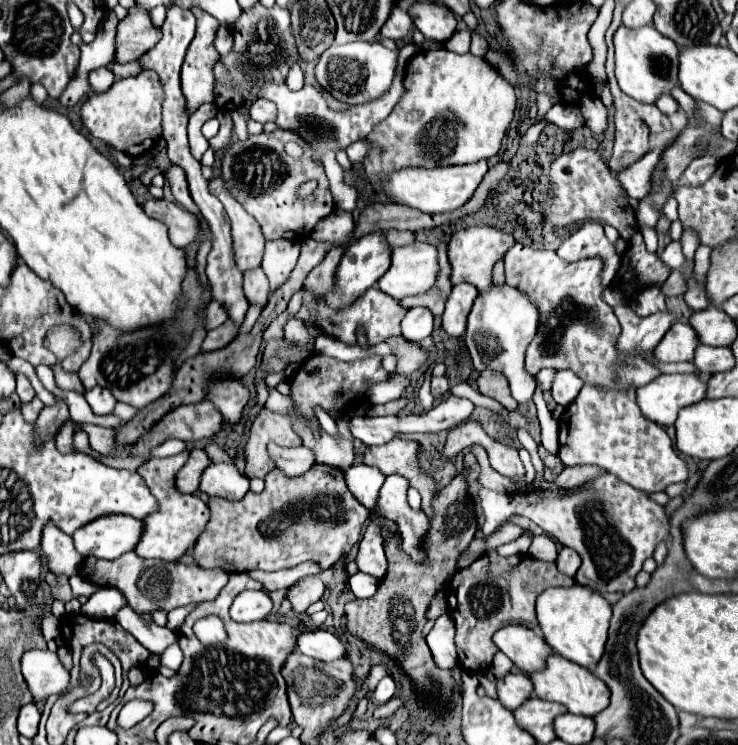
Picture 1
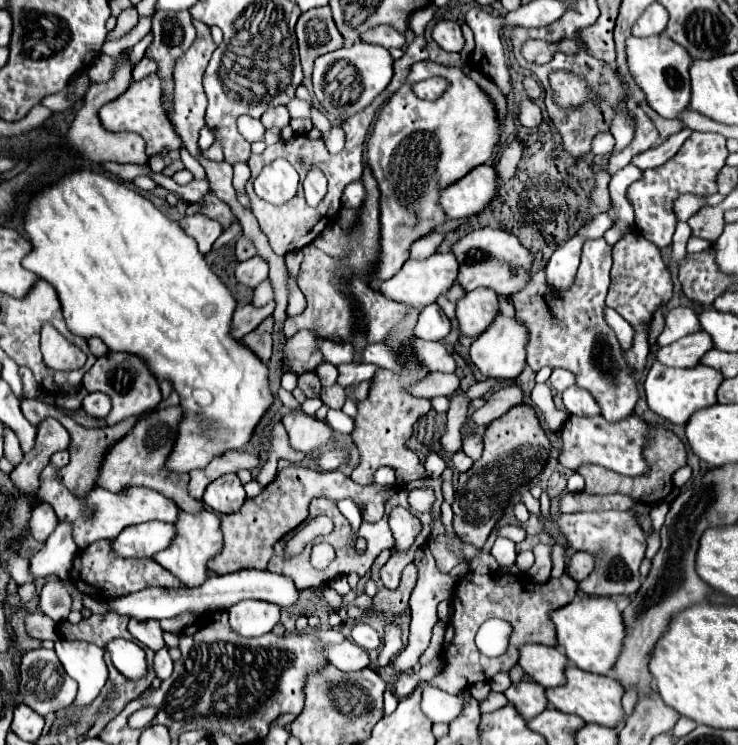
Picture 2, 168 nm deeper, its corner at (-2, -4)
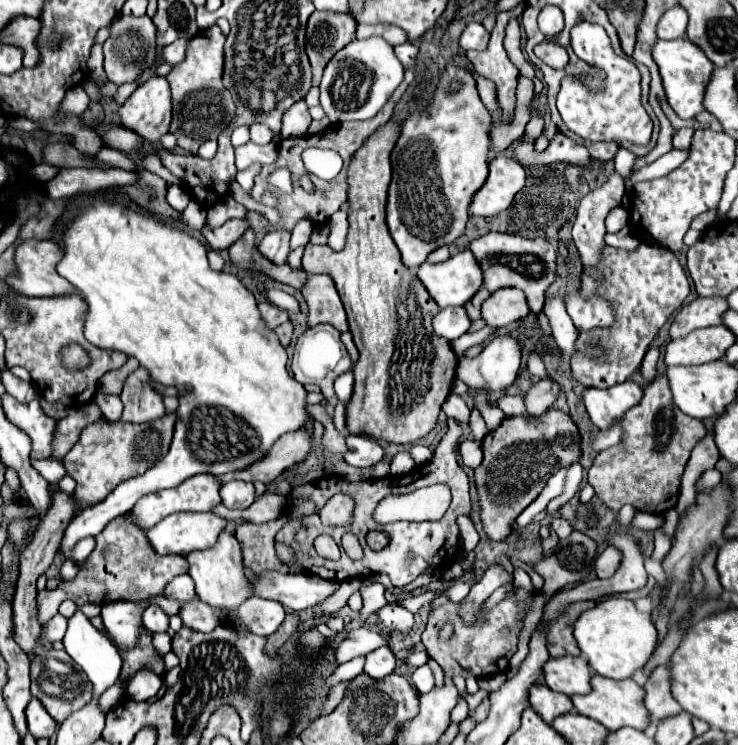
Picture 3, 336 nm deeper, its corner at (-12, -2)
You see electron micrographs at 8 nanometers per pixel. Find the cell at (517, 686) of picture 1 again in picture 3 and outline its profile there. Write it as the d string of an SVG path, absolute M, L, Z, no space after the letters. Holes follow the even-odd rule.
M534 684L530 688L530 706L542 716L542 720L546 724L552 724L552 720L556 716L568 714L574 708L574 704L568 696L558 694L558 692L554 692L542 684Z

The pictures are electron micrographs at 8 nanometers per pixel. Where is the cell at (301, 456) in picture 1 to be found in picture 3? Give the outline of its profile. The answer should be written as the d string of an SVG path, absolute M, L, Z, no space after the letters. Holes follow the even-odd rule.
M348 436L346 444L348 444L348 452L344 454L344 460L350 466L368 468L384 460L384 448L368 436Z

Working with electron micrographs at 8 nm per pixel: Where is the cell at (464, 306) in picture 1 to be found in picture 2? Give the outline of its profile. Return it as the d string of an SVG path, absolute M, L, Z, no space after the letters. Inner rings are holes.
M476 288L472 292L466 292L466 296L456 304L460 336L476 338L480 332L484 332L496 314L498 302L496 294L490 288Z

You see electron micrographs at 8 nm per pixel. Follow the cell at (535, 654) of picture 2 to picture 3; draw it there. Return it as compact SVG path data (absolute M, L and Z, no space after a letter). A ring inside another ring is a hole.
M564 656L550 658L550 662L544 666L544 678L554 692L574 696L590 692L592 672L582 656Z

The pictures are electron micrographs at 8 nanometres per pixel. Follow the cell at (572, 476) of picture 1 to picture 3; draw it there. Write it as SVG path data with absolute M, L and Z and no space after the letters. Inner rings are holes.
M658 374L654 382L644 388L642 402L624 414L622 430L624 430L622 442L618 442L610 450L602 450L588 472L588 482L594 486L596 496L614 512L618 512L624 504L634 506L638 512L650 512L650 514L664 514L672 510L678 500L680 478L684 474L690 452L696 446L696 442L706 434L704 422L682 414L682 410L672 402L666 374Z

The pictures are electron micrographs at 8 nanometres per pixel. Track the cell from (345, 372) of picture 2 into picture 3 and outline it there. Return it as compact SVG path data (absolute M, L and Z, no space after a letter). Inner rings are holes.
M318 324L308 328L296 342L294 348L294 358L292 358L292 374L300 384L318 384L325 400L330 400L335 396L333 384L336 378L348 370L350 366L350 356L340 342L340 332L328 324Z

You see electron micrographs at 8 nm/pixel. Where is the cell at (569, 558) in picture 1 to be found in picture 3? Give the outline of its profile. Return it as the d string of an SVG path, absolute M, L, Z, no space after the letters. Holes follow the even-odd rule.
M614 546L606 548L606 550L604 550L602 554L598 554L596 560L594 560L594 568L596 568L598 578L610 578L610 576L620 568L620 562L622 562L620 550L616 550Z

